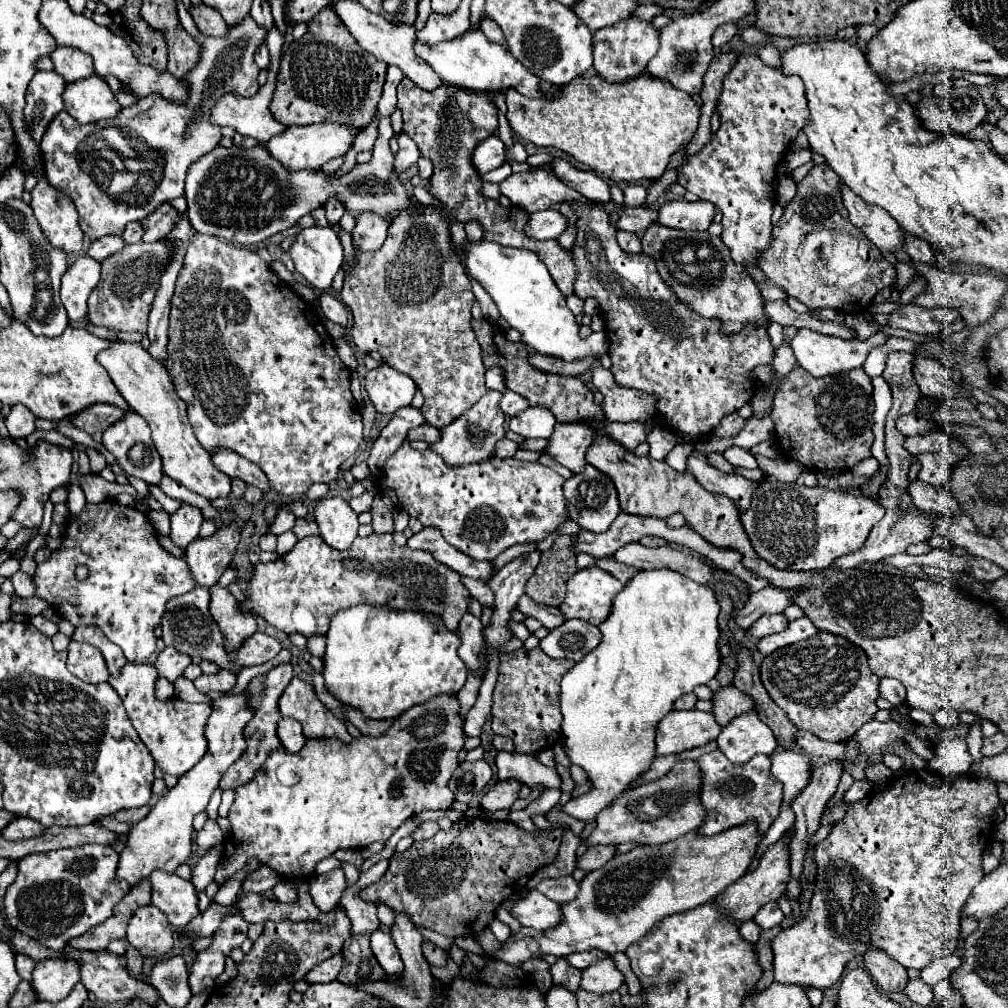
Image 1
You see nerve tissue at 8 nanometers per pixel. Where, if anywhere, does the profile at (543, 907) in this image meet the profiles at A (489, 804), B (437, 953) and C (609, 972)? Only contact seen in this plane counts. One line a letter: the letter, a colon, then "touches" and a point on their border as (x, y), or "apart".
A: apart
B: apart
C: apart

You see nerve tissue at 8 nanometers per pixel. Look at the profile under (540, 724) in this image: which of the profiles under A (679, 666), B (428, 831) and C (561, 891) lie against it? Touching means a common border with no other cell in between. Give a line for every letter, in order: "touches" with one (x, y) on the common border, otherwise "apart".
A: touches (559, 700)
B: apart
C: apart

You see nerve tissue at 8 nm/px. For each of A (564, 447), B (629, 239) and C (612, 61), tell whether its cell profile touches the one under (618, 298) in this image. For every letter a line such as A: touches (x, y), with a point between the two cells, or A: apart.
A: apart
B: touches (621, 247)
C: apart

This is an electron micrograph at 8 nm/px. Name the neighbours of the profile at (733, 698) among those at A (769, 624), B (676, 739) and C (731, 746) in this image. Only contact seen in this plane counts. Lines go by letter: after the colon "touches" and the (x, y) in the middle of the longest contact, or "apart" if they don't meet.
A: apart
B: touches (715, 720)
C: touches (738, 715)

